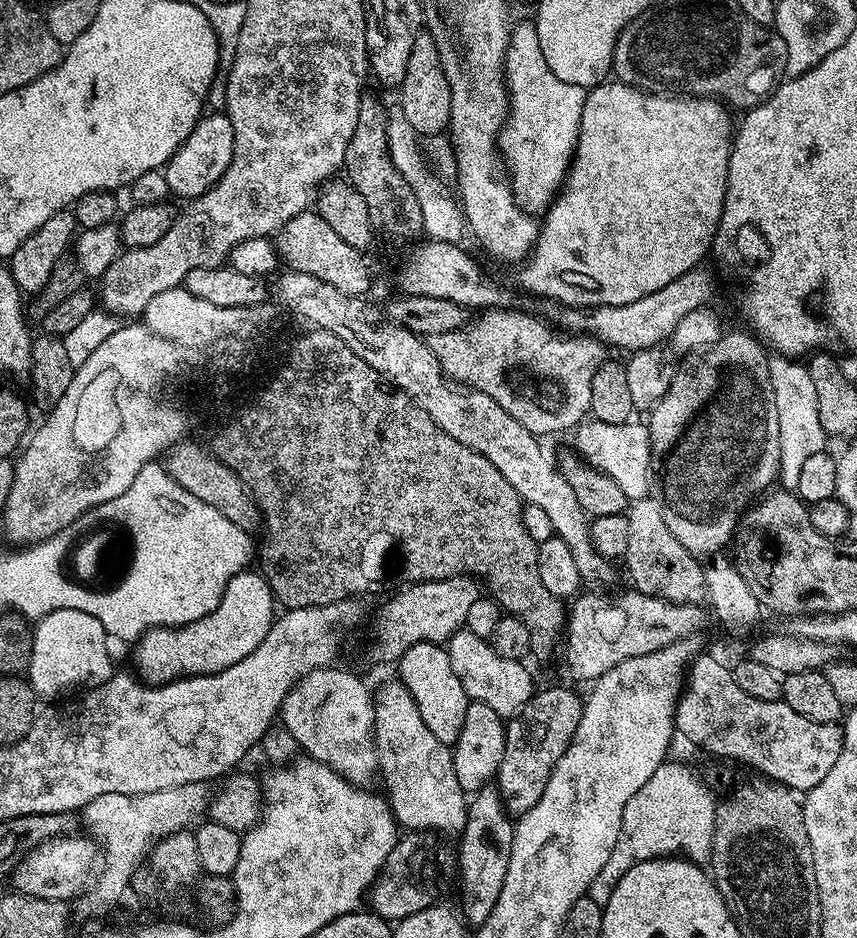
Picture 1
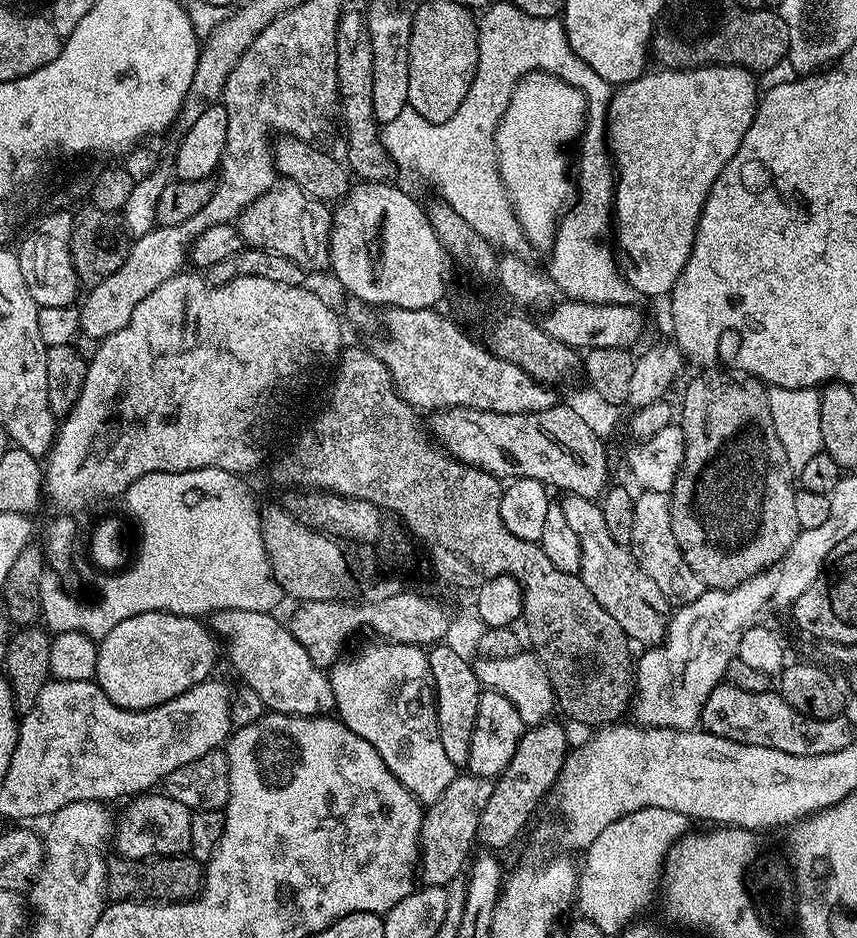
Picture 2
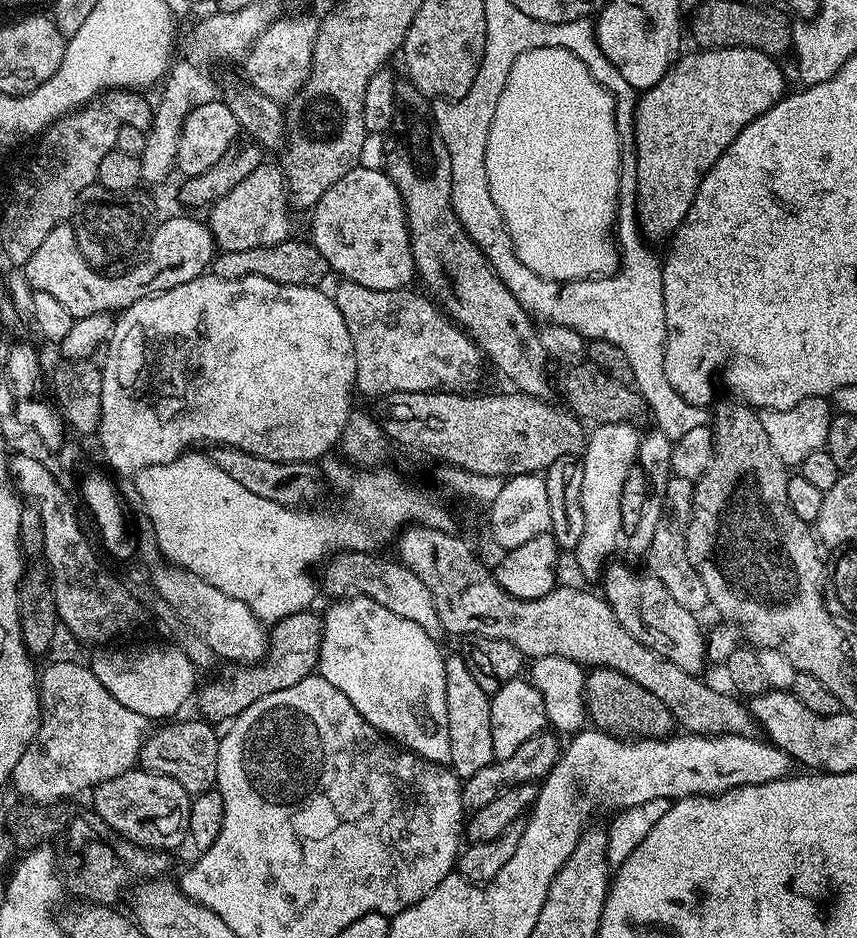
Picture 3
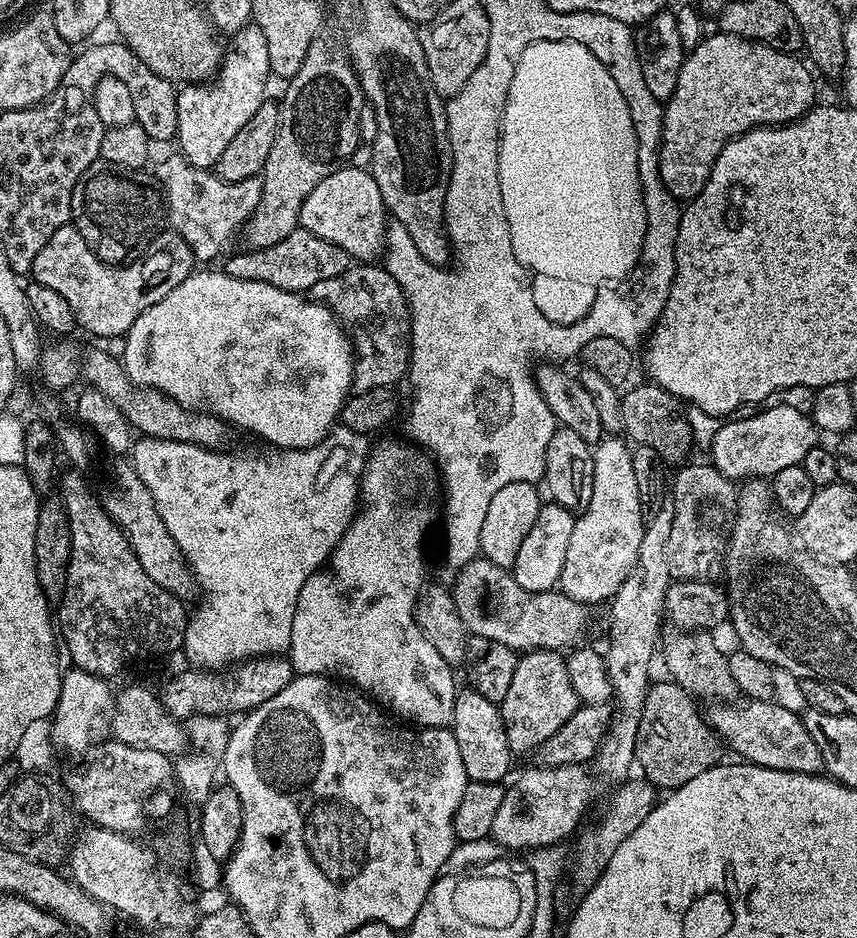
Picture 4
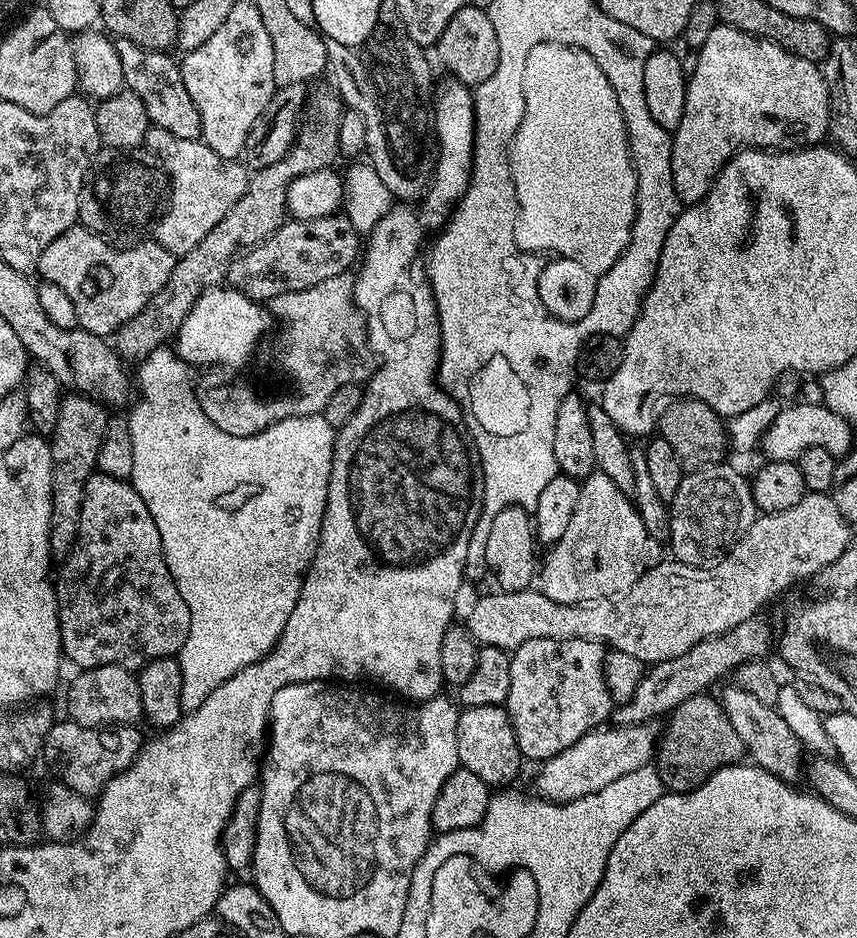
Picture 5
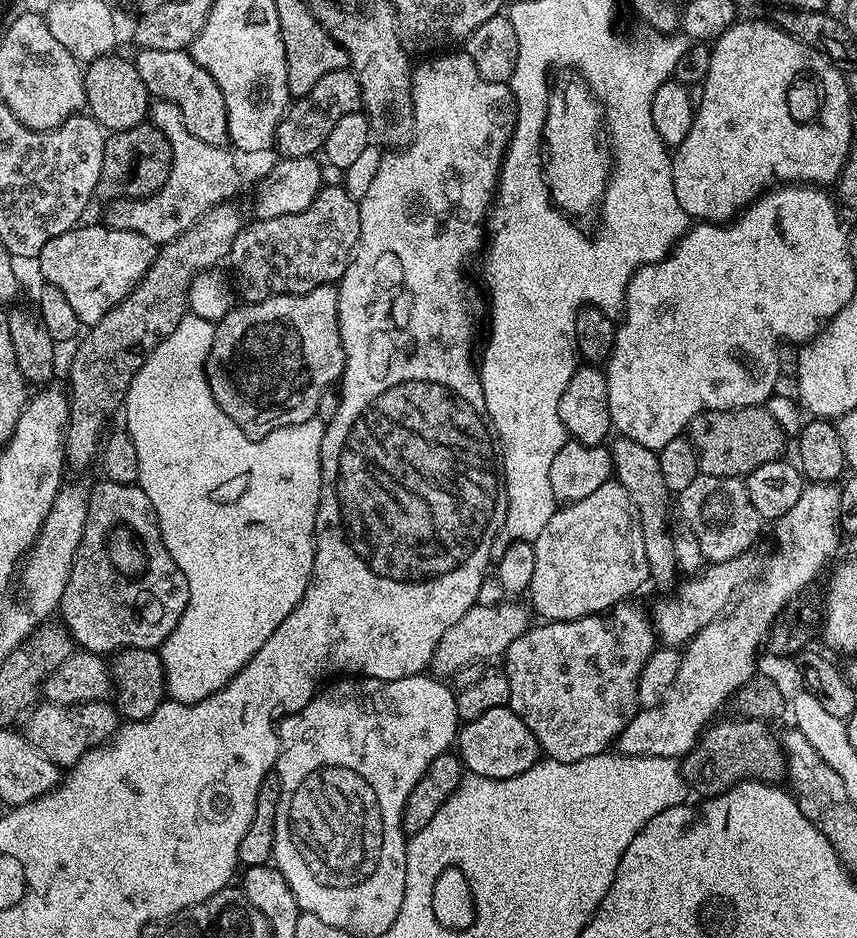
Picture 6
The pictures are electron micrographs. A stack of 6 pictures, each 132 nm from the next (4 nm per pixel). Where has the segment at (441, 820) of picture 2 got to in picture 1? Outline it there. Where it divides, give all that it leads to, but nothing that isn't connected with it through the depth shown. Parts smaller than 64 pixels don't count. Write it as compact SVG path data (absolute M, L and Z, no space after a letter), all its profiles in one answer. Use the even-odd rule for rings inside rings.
M409 831L397 839L370 889L371 911L389 922L399 922L437 903L436 840L430 832Z

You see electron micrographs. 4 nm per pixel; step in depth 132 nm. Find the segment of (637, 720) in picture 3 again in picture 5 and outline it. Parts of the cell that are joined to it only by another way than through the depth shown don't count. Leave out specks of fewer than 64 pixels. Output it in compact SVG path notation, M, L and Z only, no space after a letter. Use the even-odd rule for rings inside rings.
M715 695L686 698L672 709L666 721L668 725L662 728L654 753L654 767L668 792L691 792L693 788L705 784L712 773L725 764L738 764L745 759L742 738L738 738L733 723L726 718L724 708Z

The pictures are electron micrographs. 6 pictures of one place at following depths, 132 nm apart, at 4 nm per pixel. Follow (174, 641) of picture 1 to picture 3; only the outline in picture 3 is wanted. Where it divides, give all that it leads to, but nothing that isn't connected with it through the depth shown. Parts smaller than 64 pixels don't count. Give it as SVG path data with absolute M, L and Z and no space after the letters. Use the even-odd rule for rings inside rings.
M168 642L156 644L153 648L116 647L93 651L96 653L92 656L90 667L94 678L98 678L98 682L102 682L102 686L106 686L108 693L118 698L126 710L142 714L149 722L164 722L172 718L167 716L174 715L191 696L193 699L198 688L198 671L182 650Z

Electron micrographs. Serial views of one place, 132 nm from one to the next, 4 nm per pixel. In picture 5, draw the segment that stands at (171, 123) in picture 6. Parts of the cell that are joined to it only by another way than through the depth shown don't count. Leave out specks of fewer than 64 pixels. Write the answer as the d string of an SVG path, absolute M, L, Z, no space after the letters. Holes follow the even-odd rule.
M149 127L143 147L168 169L170 181L170 195L154 225L154 239L157 244L166 246L172 256L179 258L190 254L190 250L194 250L194 246L198 246L198 242L202 242L202 238L206 238L206 234L226 218L230 206L246 194L249 169L239 159L227 160L214 154L203 139L174 138L174 134L165 128Z

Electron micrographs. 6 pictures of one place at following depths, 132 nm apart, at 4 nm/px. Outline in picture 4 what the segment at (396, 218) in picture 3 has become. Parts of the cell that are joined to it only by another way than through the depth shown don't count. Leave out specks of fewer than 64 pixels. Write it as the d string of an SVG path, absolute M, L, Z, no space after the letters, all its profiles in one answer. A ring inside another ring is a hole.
M340 168L330 178L322 178L302 202L299 227L326 242L334 242L349 258L356 262L372 262L383 253L386 209L382 190L374 182L368 168Z

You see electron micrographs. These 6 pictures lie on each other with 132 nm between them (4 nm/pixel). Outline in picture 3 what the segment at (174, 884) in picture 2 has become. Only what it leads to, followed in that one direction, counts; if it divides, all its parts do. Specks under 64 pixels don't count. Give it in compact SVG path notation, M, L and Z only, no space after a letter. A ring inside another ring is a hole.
M87 810L77 820L68 824L68 861L62 864L62 879L69 893L81 896L80 900L92 904L115 905L120 895L127 893L133 886L144 882L152 882L163 877L171 866L172 860L167 851L155 848L143 848L130 842L124 836L118 836L114 829L95 810Z

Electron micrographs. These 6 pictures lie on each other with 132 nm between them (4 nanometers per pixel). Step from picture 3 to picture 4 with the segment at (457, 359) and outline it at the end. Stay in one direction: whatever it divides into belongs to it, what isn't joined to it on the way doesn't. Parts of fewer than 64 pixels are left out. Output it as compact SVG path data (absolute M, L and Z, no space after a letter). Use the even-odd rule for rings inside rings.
M376 262L353 263L342 274L315 284L310 296L316 303L326 305L341 325L350 329L354 353L352 392L396 386L405 379L410 367L410 348L406 343L410 332L408 303L398 282L390 278L385 268Z

